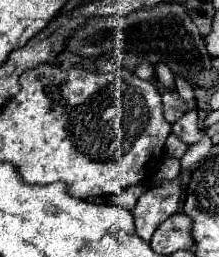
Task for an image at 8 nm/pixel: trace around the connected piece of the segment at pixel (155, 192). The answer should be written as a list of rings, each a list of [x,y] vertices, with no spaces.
[[[180,179],[176,181],[164,181],[158,187],[152,187],[148,193],[144,193],[136,207],[134,207],[134,219],[138,235],[144,241],[150,241],[157,227],[170,215],[177,213],[181,206]]]

